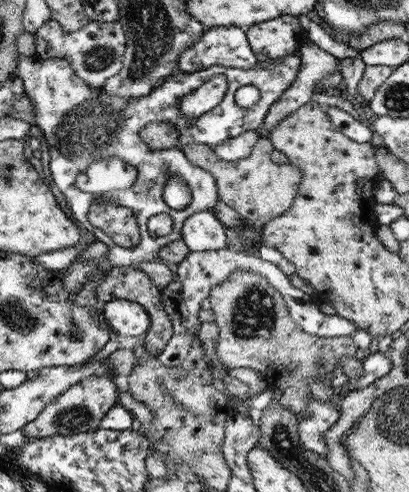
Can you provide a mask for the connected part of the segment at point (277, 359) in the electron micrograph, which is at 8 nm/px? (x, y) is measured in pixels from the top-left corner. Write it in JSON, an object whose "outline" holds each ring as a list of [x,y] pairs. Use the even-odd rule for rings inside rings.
{"outline":[[[236,272],[228,280],[217,284],[209,294],[207,305],[215,314],[215,323],[219,326],[219,341],[217,355],[224,367],[246,367],[262,373],[268,377],[269,383],[277,378],[280,390],[283,392],[279,403],[283,410],[288,410],[298,417],[306,417],[306,404],[310,392],[311,382],[314,377],[323,380],[323,374],[334,372],[334,367],[339,364],[341,358],[361,355],[362,352],[353,341],[351,335],[334,338],[322,338],[304,331],[296,324],[291,316],[291,311],[285,303],[281,292],[276,290],[275,285],[254,272]],[[318,361],[324,363],[324,367],[318,367]]]}

